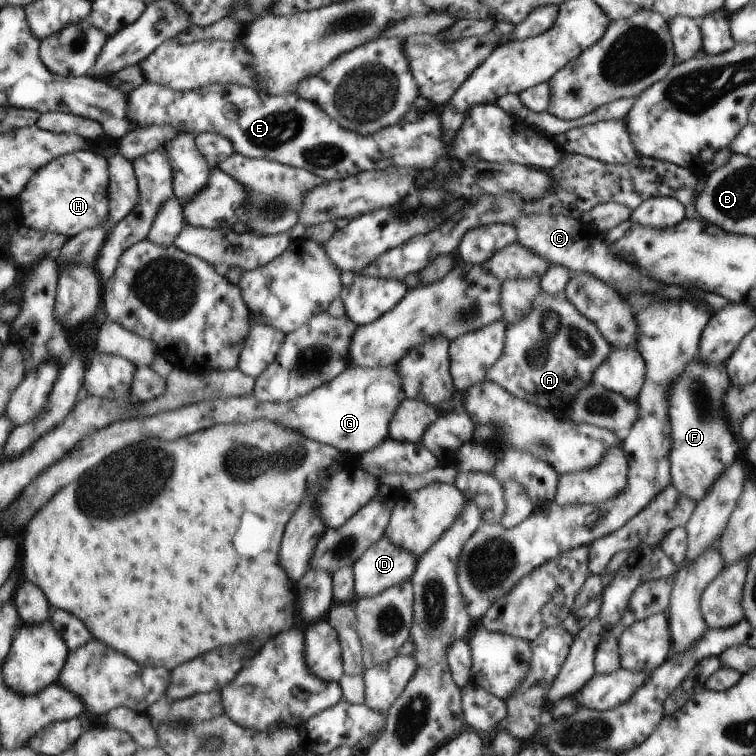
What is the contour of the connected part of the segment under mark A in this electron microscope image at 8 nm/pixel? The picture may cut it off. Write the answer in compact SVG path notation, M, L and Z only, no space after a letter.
M541 290L532 302L532 312L514 324L507 324L507 345L499 361L488 370L486 380L504 386L504 390L511 391L516 398L534 406L560 411L576 400L580 390L593 382L592 374L596 374L602 362L612 354L612 349L594 323L580 314L575 303L566 298L565 292L546 294Z

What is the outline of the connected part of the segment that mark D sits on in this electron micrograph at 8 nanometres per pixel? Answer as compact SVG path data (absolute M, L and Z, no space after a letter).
M382 537L355 562L354 566L351 566L354 573L356 599L376 596L387 588L396 586L396 584L400 584L406 580L411 580L415 569L418 568L417 564L416 556L412 552L402 550L391 540Z

